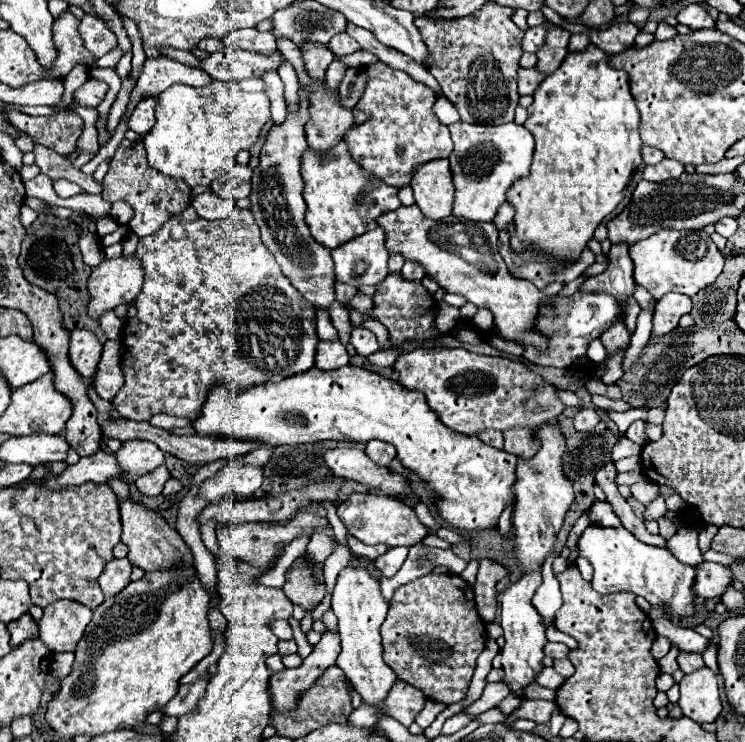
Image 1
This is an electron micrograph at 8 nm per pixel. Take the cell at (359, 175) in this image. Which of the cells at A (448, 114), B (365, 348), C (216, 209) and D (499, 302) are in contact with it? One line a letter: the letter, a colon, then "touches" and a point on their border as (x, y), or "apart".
A: apart
B: apart
C: apart
D: touches (386, 213)

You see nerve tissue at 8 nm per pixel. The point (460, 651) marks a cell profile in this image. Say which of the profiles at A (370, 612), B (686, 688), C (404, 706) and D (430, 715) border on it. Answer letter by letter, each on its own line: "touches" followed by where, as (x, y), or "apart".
A: touches (381, 645)
B: apart
C: touches (414, 686)
D: touches (437, 701)

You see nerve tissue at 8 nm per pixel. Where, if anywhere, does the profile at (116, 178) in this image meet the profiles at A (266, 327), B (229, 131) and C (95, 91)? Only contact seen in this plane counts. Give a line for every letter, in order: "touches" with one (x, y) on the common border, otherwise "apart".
A: touches (165, 221)
B: touches (160, 171)
C: apart

